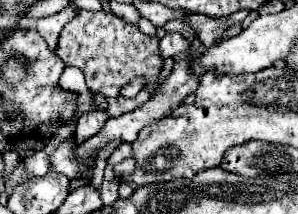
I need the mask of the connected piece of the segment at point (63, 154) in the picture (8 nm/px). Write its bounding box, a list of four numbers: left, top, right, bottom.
[50,140,80,178]

